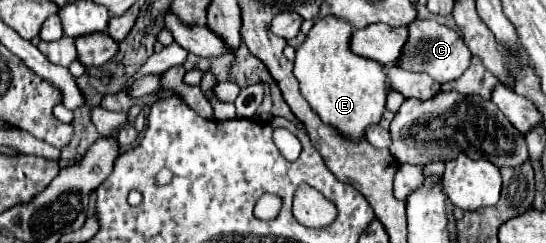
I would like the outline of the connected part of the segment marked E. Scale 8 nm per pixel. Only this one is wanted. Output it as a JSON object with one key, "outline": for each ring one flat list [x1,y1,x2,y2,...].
{"outline":[[324,17,314,23,304,43,296,49,294,75,304,99,316,115,342,137,350,141,366,139,366,129,378,125,386,109,386,81,382,65,350,51,352,27,336,17]]}

